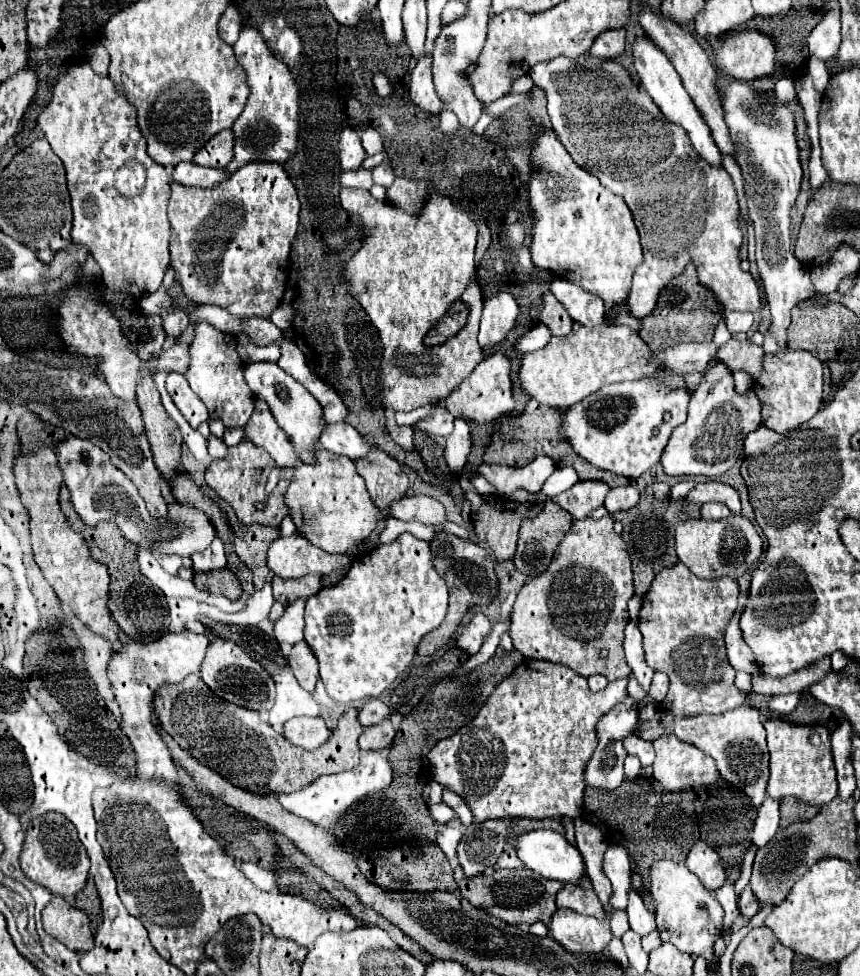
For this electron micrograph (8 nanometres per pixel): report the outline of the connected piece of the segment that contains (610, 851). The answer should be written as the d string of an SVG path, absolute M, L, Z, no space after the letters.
M610 843L604 855L604 873L612 881L612 897L610 905L612 911L626 910L628 904L628 887L630 887L630 857L628 851L620 845Z

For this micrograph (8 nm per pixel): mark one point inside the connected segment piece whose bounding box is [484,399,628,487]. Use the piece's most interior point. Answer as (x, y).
(516, 441)

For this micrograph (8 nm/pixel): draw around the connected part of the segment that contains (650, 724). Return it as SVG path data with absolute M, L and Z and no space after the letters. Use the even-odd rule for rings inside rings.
M658 703L656 715L644 723L638 719L634 733L646 741L652 741L652 737L660 737L664 733L674 733L676 737L690 741L692 745L714 757L720 775L734 787L742 789L756 807L759 807L767 796L768 749L766 749L766 731L758 709L736 707L720 715L700 713L696 717L672 717L672 713L664 711L662 703Z

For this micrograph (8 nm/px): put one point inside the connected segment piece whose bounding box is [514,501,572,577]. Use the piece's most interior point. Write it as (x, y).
(539, 537)

